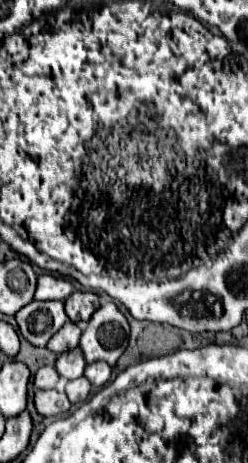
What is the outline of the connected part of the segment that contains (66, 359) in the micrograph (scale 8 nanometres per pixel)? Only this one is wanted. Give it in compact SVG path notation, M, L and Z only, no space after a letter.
M75 347L75 349L65 351L63 355L59 355L55 367L57 367L59 375L69 381L69 379L81 377L83 371L85 371L85 367L87 367L87 363L85 363L85 359L83 359L83 351L79 351L79 349Z

